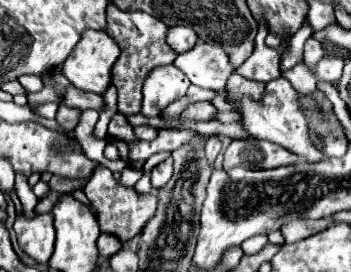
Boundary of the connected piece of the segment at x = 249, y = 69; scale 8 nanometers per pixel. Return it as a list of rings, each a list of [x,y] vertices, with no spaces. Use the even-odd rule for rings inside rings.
[[[263,23],[260,24],[256,35],[256,50],[252,52],[252,58],[248,58],[244,64],[236,68],[236,74],[240,74],[246,80],[264,82],[264,84],[280,76],[278,52],[264,44],[264,38],[268,34],[268,27]]]

